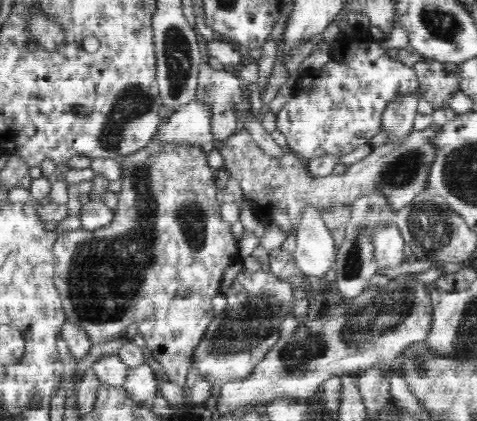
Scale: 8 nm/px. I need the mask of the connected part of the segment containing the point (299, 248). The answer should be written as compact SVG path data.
M312 205L303 208L299 218L295 262L305 276L323 278L333 270L337 247L322 213Z

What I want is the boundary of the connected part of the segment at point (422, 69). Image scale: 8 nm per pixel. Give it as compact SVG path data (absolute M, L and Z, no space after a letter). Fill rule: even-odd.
M422 59L413 68L420 83L419 96L431 102L434 109L448 107L448 100L460 90L458 63Z

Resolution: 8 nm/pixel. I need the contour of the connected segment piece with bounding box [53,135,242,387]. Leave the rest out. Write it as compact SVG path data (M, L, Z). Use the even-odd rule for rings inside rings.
M158 135L152 137L152 140L144 145L139 151L130 153L120 160L122 169L122 184L118 192L119 201L115 210L115 219L108 226L87 231L82 228L70 230L57 236L53 247L53 256L55 257L55 283L56 289L60 294L60 299L64 304L65 314L68 322L78 325L92 341L92 344L106 342L115 338L125 336L126 330L130 324L136 323L138 333L140 333L153 354L164 370L164 380L176 382L176 384L185 387L188 375L188 369L192 366L192 354L194 348L198 346L200 340L206 335L207 328L215 318L212 307L212 299L220 293L220 282L226 272L226 268L242 261L238 254L238 242L232 236L230 224L220 218L220 204L216 200L216 174L208 166L208 158L204 154L202 147L196 147L195 144L186 143L160 143L156 139Z

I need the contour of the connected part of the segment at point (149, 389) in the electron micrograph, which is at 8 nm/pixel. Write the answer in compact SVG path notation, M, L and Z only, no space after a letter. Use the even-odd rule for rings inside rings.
M146 363L131 368L123 387L128 391L132 400L142 402L151 401L160 392L158 390L160 378Z

